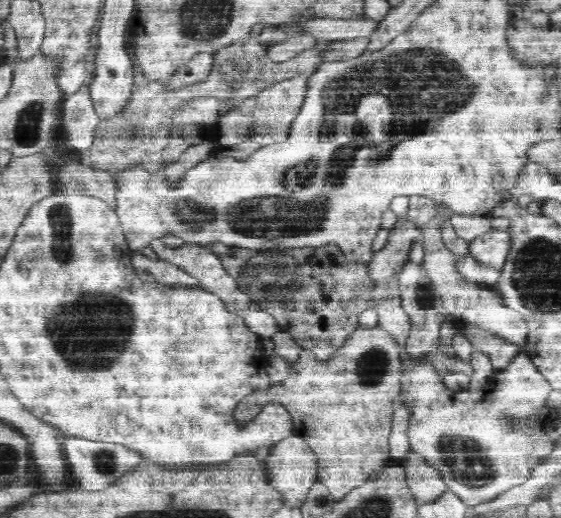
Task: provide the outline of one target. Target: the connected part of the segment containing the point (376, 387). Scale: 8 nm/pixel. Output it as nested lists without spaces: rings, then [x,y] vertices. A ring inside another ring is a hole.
[[[378,325],[373,328],[357,328],[344,341],[344,344],[328,359],[319,361],[311,349],[303,347],[297,353],[297,359],[290,363],[293,371],[287,379],[287,389],[283,385],[273,385],[271,391],[255,393],[253,397],[245,397],[241,405],[237,405],[237,421],[249,423],[261,405],[269,399],[276,399],[285,405],[291,413],[295,434],[304,437],[304,441],[317,454],[318,482],[325,486],[338,502],[351,489],[361,485],[375,469],[381,469],[390,457],[390,437],[392,435],[395,399],[399,396],[401,386],[401,364],[397,344],[385,330]]]

